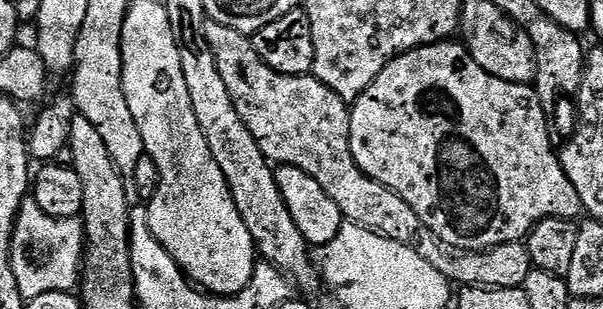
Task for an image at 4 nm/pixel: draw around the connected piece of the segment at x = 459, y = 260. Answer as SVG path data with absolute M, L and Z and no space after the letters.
M208 22L206 41L214 53L214 61L218 61L218 73L222 73L222 81L226 81L226 89L230 89L230 97L238 109L238 117L242 117L242 121L246 125L246 129L250 129L254 141L258 141L258 149L262 149L262 153L273 164L297 167L302 169L302 173L310 173L310 177L314 177L314 181L318 181L318 185L322 185L322 189L326 189L326 193L330 193L330 201L334 201L334 205L338 205L338 209L347 222L356 223L359 227L378 233L382 237L390 237L390 241L398 241L402 245L414 249L414 253L418 253L418 257L426 257L426 261L430 261L430 265L434 265L434 269L438 269L438 273L445 275L449 284L460 283L461 288L489 287L490 289L514 289L524 286L526 277L534 268L528 248L523 242L503 243L485 251L449 249L423 223L418 217L418 213L414 213L414 209L410 209L410 205L406 205L406 201L402 201L402 197L398 197L398 193L394 193L386 185L382 185L371 179L366 173L362 173L362 169L350 153L349 104L342 97L338 97L338 93L331 91L325 83L318 81L315 75L283 75L270 69L270 65L266 65L266 61L262 61L262 57L258 57L249 36L221 23Z

